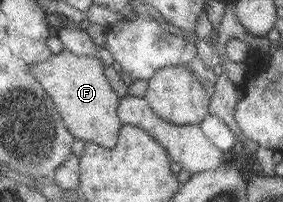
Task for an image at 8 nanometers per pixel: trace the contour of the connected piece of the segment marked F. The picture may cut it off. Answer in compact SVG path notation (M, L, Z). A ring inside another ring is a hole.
M64 48L49 61L37 63L32 74L54 97L69 130L79 140L94 142L105 148L115 149L121 138L124 123L120 117L122 97L113 89L105 72L107 67L97 57L83 57Z

